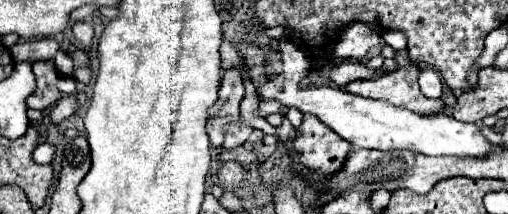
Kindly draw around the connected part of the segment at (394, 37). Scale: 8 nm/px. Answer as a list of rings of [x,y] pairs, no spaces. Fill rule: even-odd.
[[[383,32],[383,40],[395,48],[395,50],[403,50],[403,32]]]

